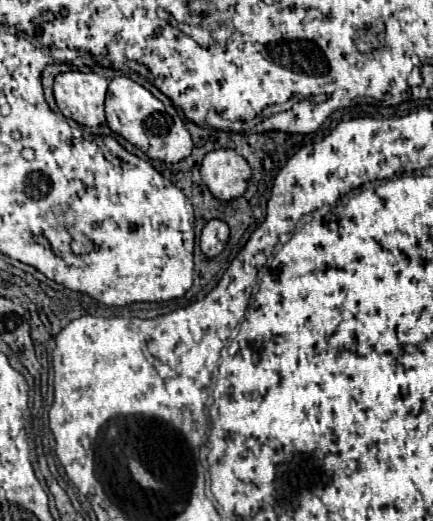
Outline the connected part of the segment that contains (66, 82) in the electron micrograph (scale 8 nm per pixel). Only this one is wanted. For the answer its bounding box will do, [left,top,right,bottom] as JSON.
[54,71,108,127]

